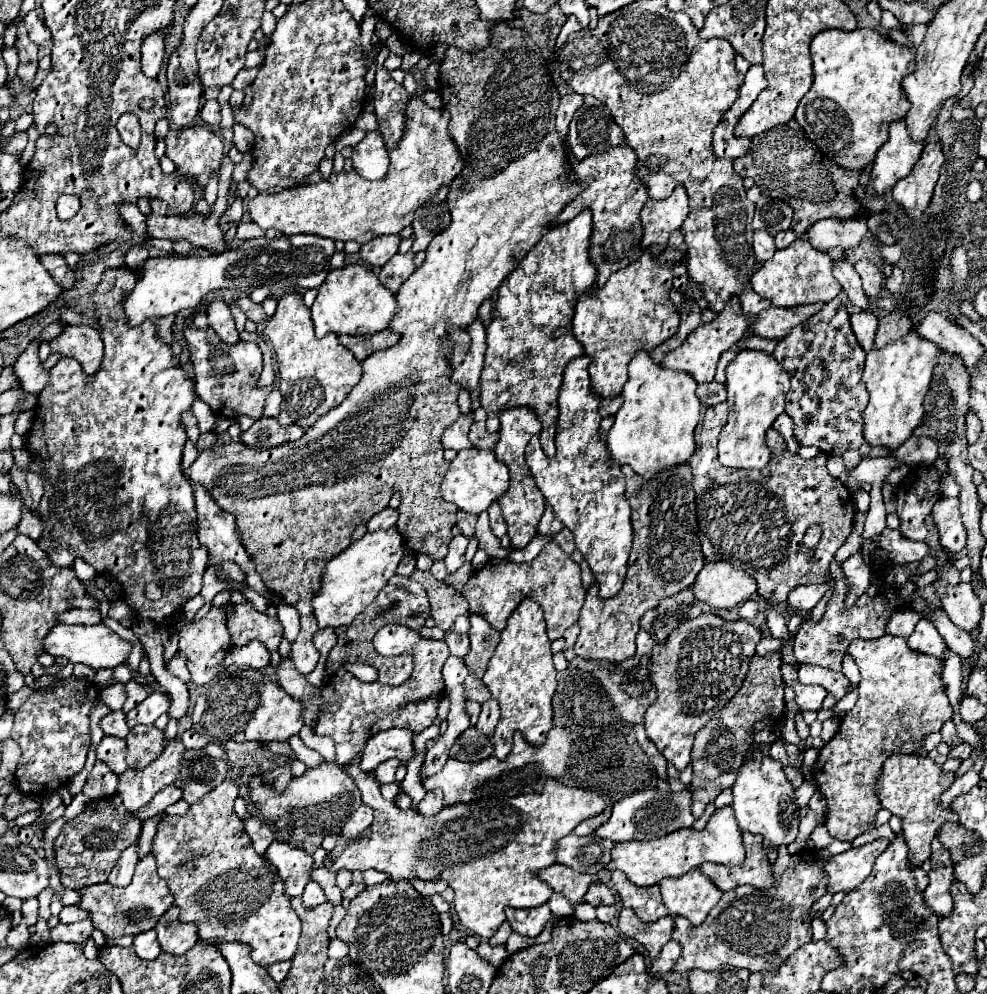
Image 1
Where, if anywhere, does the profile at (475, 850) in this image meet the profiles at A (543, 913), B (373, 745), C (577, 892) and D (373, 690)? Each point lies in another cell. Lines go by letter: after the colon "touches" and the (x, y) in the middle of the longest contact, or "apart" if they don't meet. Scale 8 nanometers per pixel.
A: touches (520, 907)
B: touches (360, 767)
C: touches (543, 879)
D: touches (352, 759)

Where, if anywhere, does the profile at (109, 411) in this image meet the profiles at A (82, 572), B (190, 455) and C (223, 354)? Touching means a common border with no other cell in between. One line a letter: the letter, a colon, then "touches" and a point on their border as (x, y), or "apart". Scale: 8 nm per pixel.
A: touches (84, 561)
B: touches (181, 454)
C: touches (194, 388)

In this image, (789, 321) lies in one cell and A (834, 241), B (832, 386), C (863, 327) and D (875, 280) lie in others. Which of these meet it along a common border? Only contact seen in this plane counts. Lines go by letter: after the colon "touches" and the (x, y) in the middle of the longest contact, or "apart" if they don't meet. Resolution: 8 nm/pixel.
A: apart
B: touches (803, 321)
C: apart
D: apart

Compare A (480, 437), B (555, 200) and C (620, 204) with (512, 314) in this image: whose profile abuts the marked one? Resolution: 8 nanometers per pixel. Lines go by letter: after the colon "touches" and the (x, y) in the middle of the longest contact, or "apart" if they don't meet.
A: touches (485, 422)
B: touches (516, 259)
C: touches (588, 250)

